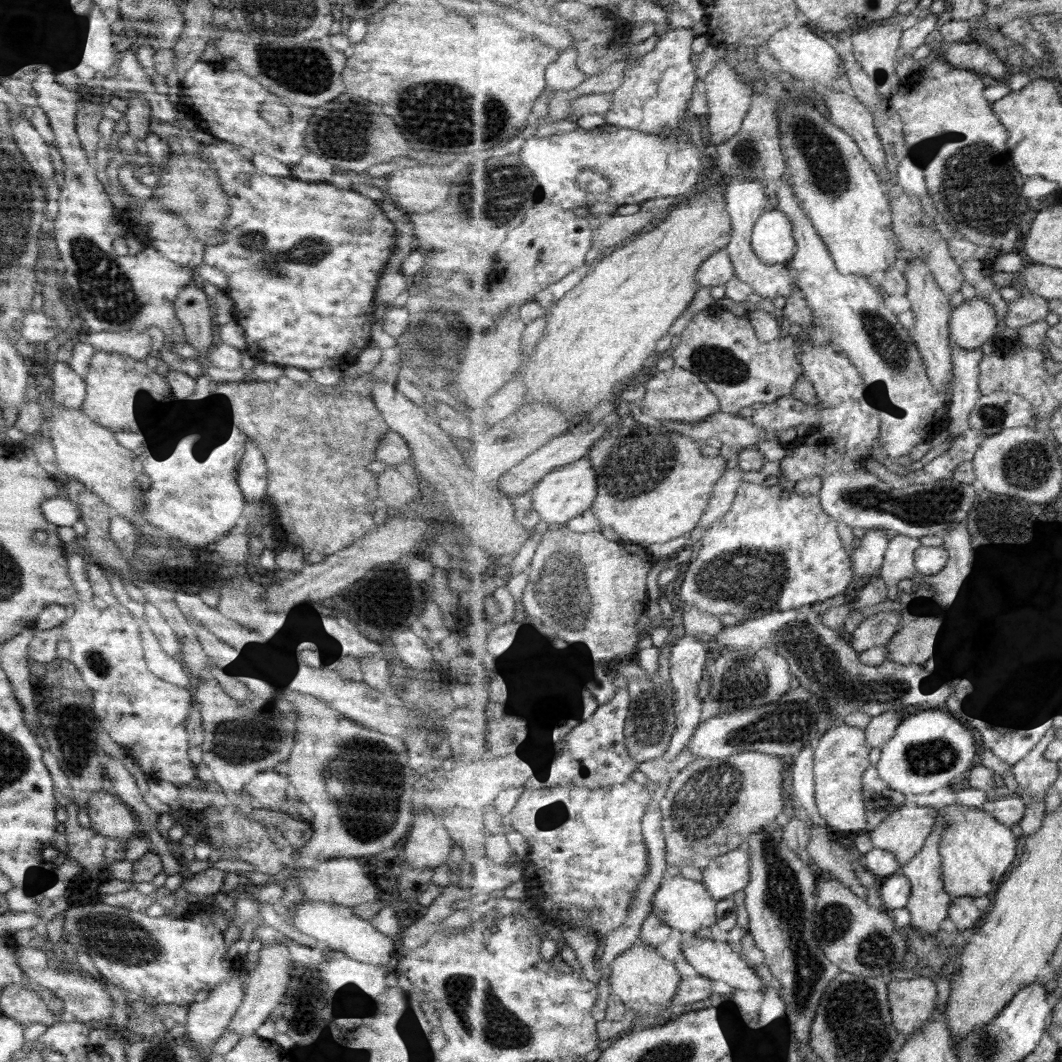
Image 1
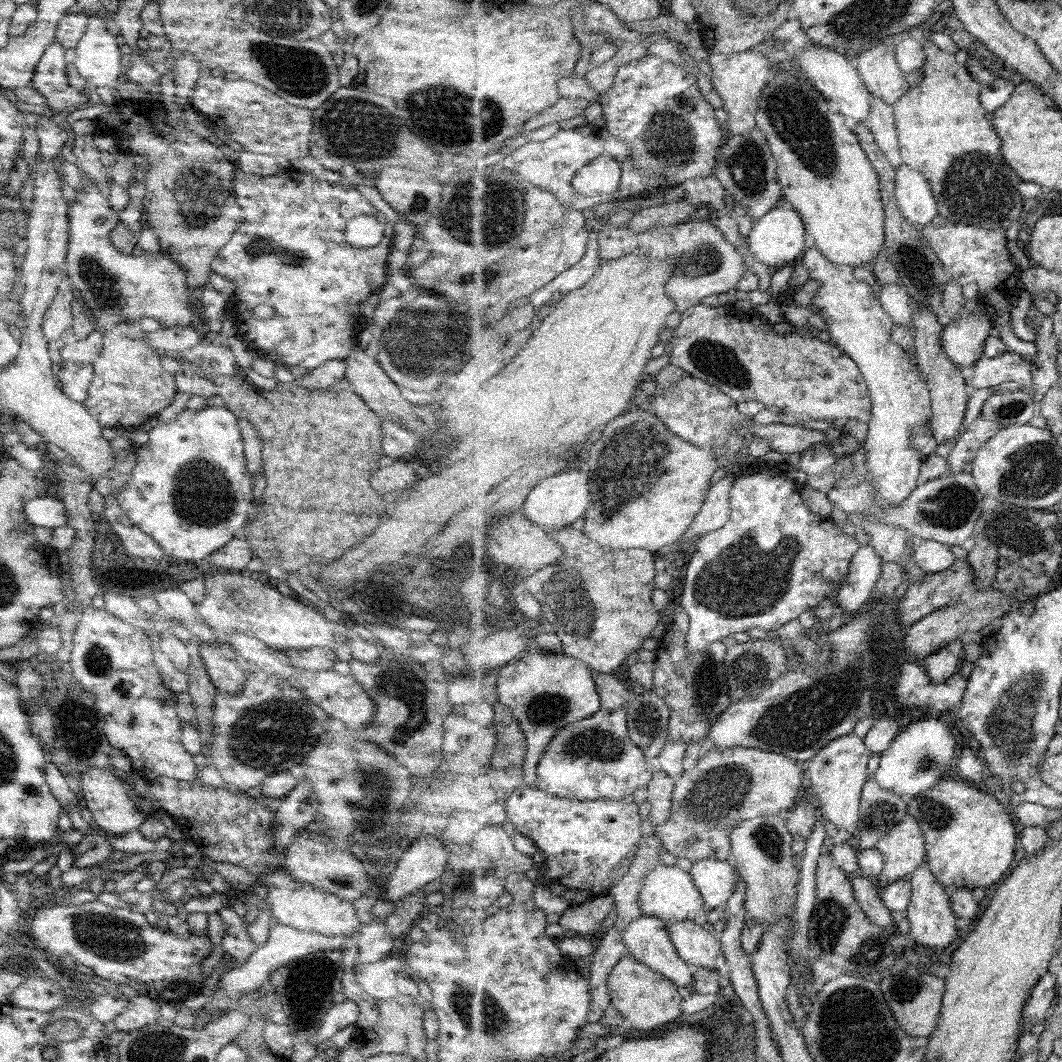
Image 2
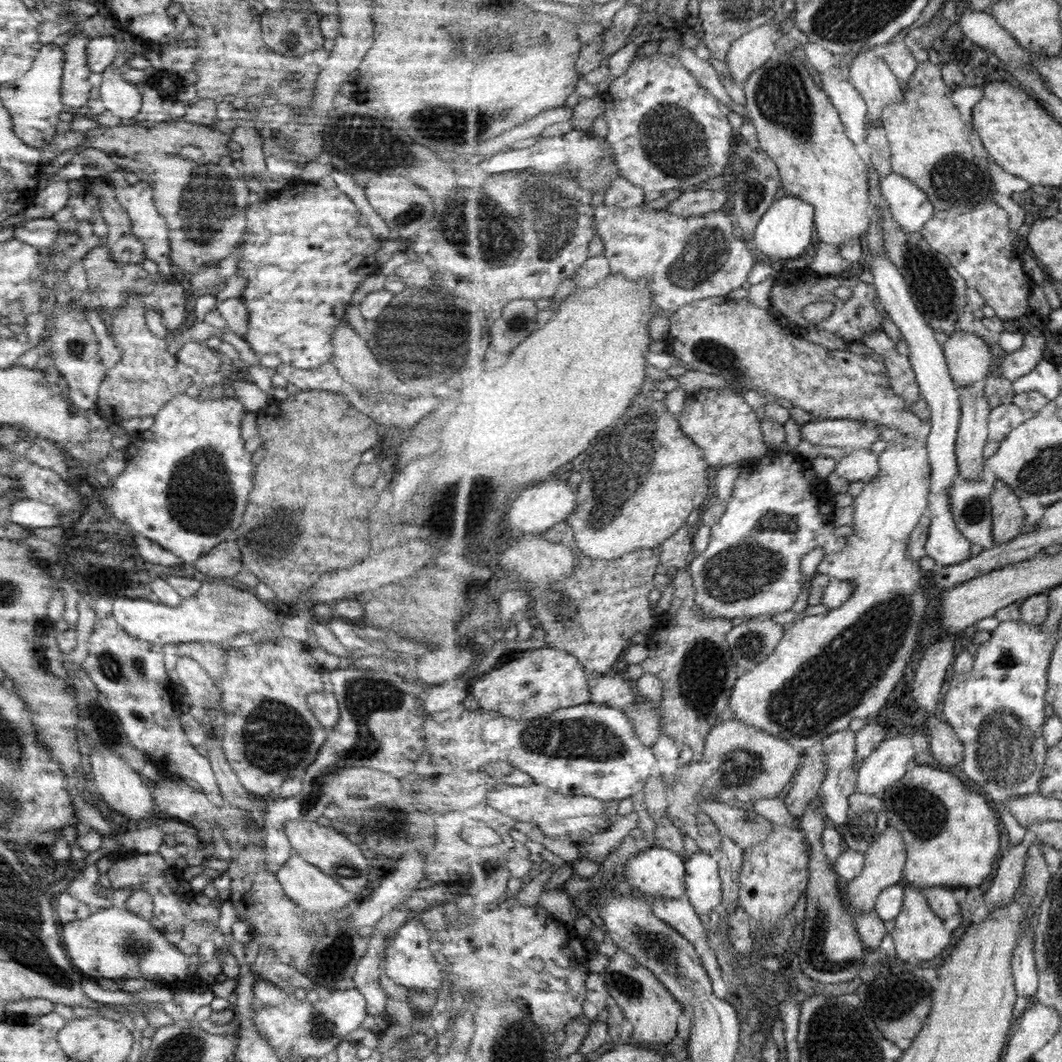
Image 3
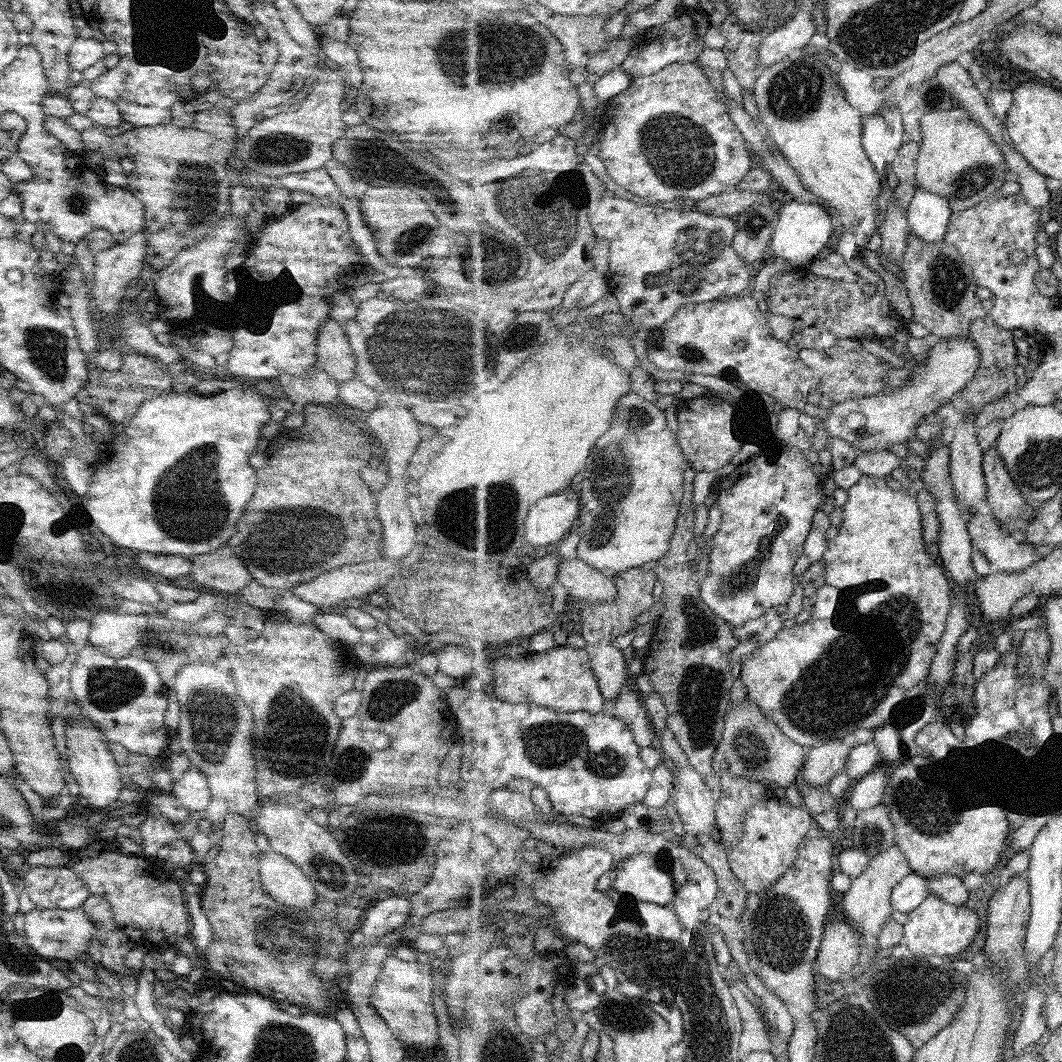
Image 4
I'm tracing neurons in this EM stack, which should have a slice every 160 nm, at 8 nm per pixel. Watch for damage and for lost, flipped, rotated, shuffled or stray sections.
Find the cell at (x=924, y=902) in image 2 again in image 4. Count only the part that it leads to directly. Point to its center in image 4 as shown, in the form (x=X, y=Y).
(x=938, y=928)

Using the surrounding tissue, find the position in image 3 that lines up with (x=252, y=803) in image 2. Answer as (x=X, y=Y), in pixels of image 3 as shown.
(x=258, y=804)

